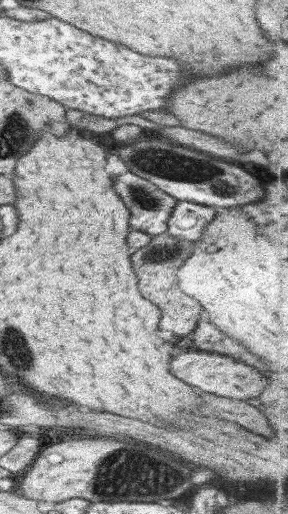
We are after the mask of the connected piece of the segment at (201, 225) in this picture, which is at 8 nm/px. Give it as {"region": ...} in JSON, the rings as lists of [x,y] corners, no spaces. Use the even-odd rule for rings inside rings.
{"region":[[[177,201],[167,219],[166,232],[183,240],[197,241],[215,213],[211,206]]]}

